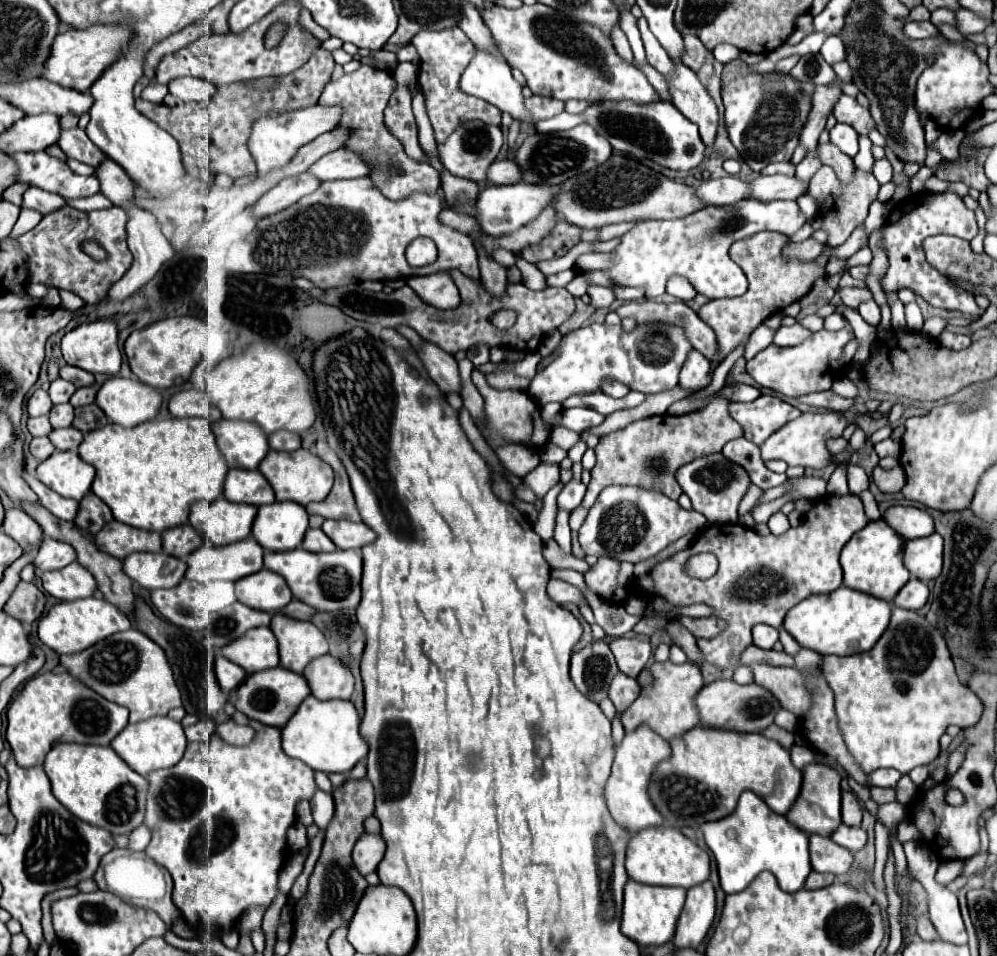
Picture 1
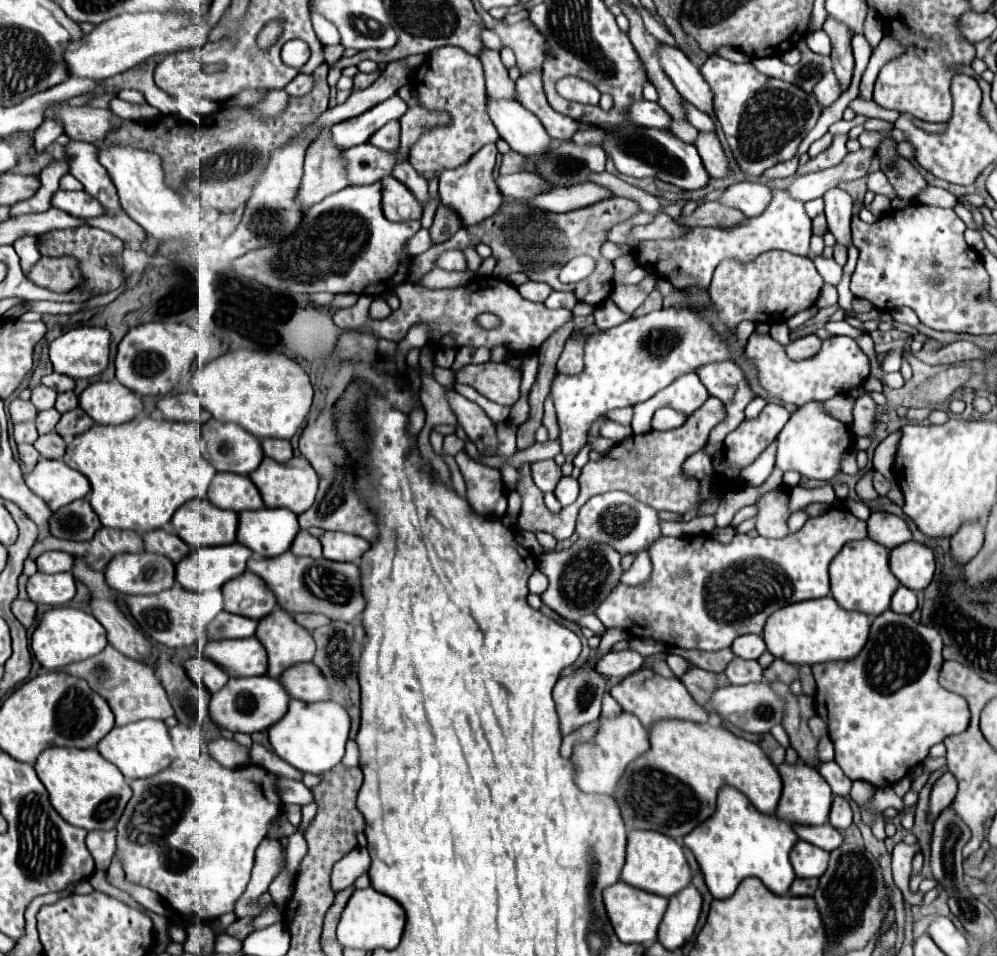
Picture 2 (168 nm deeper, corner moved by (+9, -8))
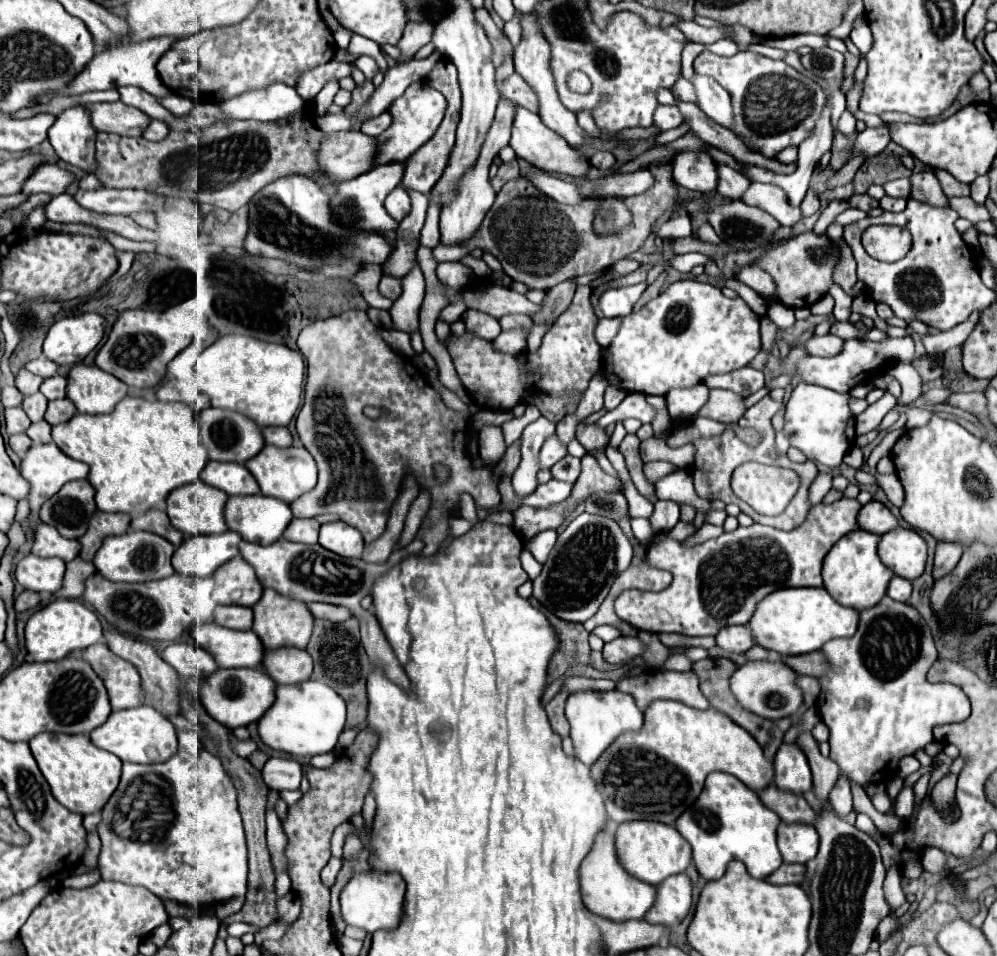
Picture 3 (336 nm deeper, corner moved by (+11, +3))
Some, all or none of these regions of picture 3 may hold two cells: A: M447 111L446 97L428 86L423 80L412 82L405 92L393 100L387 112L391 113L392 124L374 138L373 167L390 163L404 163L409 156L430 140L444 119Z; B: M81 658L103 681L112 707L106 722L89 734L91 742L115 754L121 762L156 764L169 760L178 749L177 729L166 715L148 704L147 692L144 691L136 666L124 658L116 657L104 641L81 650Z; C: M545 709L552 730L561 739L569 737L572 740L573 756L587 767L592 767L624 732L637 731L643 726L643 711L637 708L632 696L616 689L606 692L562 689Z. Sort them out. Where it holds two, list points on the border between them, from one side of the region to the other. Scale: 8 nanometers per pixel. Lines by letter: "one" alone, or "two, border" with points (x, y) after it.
A: one
B: two, border (147, 704), (129, 707), (112, 711)
C: two, border (571, 692), (564, 705), (564, 715), (569, 736)

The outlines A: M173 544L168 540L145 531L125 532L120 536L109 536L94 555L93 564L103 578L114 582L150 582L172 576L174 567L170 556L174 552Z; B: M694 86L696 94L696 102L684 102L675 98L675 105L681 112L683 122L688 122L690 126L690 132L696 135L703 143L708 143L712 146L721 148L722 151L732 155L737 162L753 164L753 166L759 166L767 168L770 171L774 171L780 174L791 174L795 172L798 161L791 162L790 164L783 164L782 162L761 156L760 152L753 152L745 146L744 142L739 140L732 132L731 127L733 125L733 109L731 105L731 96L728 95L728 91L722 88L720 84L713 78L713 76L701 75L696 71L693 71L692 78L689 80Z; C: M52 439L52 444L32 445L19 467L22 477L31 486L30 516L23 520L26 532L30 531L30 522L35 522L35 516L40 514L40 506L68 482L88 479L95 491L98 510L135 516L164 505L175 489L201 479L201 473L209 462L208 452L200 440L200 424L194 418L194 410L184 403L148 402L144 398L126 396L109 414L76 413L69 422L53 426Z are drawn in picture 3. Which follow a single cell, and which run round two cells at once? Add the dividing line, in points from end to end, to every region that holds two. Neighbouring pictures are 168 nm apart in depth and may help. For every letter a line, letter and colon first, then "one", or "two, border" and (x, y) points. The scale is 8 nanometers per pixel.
A: one
B: two, border (697, 104), (705, 115), (730, 129)
C: two, border (53, 440), (66, 455), (83, 461), (88, 466), (87, 478)

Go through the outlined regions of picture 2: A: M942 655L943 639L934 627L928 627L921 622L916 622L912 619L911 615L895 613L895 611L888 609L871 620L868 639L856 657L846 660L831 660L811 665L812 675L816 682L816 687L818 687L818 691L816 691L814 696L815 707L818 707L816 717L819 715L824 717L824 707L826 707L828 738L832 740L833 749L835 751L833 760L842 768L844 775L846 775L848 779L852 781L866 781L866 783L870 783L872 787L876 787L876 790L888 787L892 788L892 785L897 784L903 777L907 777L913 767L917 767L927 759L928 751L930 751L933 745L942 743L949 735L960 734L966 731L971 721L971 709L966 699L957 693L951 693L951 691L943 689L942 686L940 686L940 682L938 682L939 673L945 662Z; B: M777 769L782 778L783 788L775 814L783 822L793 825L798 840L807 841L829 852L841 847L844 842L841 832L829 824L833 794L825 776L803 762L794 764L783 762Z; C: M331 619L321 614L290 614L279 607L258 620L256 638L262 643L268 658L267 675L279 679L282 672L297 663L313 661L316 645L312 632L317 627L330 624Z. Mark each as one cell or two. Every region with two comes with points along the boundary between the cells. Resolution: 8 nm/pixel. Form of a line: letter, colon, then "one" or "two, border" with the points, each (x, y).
A: one
B: two, border (828, 822), (826, 821), (821, 825), (793, 825)
C: two, border (293, 614), (293, 618), (311, 632)

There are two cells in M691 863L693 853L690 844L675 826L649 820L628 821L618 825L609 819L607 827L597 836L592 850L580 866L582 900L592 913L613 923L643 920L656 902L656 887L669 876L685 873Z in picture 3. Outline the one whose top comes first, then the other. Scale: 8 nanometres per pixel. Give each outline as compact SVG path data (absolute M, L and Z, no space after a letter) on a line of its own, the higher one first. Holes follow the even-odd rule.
M611 819L607 827L597 836L592 850L580 866L581 896L586 908L597 916L613 923L627 923L629 920L643 920L656 902L656 887L634 878L618 862L615 849L615 830L618 823Z
M635 820L620 823L615 830L615 849L618 862L628 874L654 887L669 876L685 873L693 863L690 844L678 829L655 821Z

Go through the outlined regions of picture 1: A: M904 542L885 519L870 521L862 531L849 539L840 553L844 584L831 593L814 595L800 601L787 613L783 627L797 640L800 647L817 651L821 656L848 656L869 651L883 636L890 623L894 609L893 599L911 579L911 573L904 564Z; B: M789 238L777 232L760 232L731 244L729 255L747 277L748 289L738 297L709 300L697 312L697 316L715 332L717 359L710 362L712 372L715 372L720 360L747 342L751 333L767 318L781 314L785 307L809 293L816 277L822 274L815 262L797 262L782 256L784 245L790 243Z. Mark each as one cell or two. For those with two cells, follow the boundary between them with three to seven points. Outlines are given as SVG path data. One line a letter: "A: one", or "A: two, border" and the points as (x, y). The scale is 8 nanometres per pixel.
A: two, border (844, 585), (868, 593), (891, 602)
B: one

